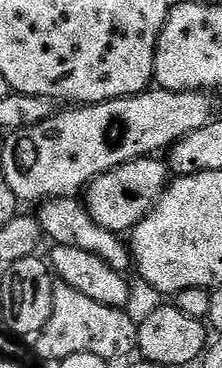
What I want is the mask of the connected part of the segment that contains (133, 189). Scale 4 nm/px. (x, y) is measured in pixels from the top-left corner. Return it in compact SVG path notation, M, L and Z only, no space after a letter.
M159 157L134 159L94 179L85 192L85 206L93 221L103 229L116 233L134 231L135 226L155 208L155 202L167 189L169 167L161 160Z

